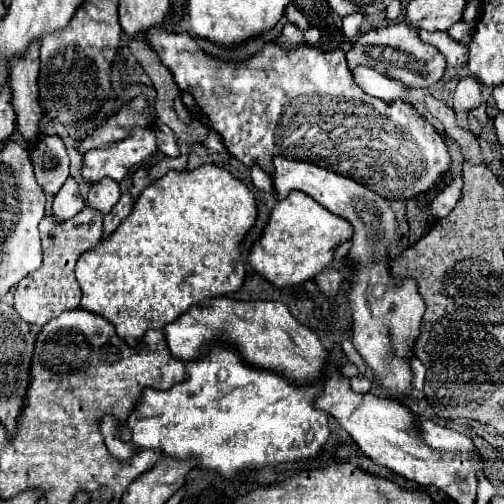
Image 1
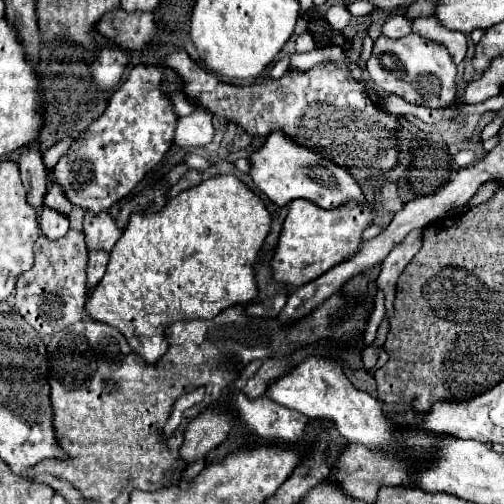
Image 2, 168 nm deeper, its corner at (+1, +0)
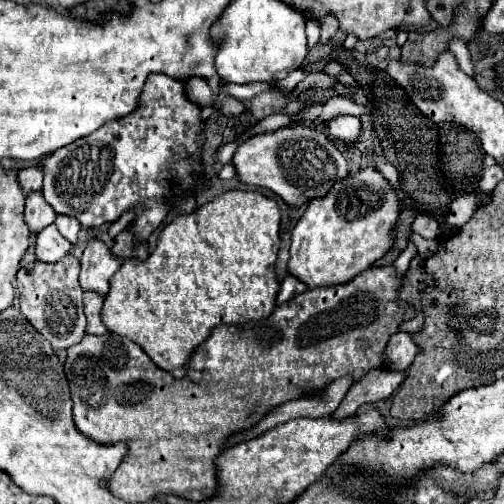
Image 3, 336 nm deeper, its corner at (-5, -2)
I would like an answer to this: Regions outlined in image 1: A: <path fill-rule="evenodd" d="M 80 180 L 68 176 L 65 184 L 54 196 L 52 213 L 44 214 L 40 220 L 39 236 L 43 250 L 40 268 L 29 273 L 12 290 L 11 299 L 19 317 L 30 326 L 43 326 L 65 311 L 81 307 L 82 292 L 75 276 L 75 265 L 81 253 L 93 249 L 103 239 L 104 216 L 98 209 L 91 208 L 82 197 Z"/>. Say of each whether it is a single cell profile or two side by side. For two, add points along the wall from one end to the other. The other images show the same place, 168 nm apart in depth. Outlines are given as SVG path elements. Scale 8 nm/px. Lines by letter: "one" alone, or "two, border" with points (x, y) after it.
A: two, border (85, 202), (80, 210), (68, 219), (59, 219), (52, 212)

